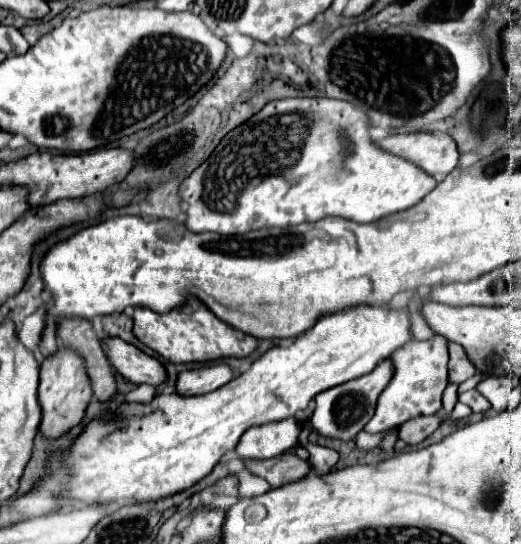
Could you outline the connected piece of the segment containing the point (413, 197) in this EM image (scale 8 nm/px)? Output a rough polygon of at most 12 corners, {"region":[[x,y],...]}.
{"region":[[332,98],[268,102],[182,182],[188,230],[376,222],[438,182]]}

